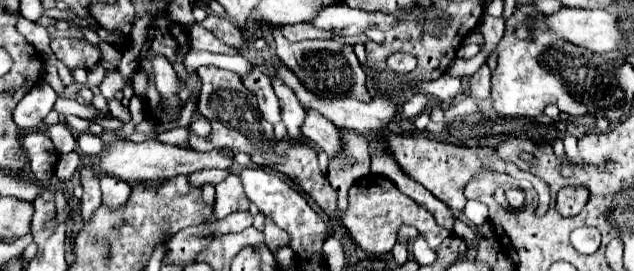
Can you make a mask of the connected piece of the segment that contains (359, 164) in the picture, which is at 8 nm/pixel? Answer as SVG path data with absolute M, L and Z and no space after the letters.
M342 131L344 137L344 155L330 161L328 181L338 193L338 209L348 209L348 189L370 174L370 153L368 139L358 133Z

